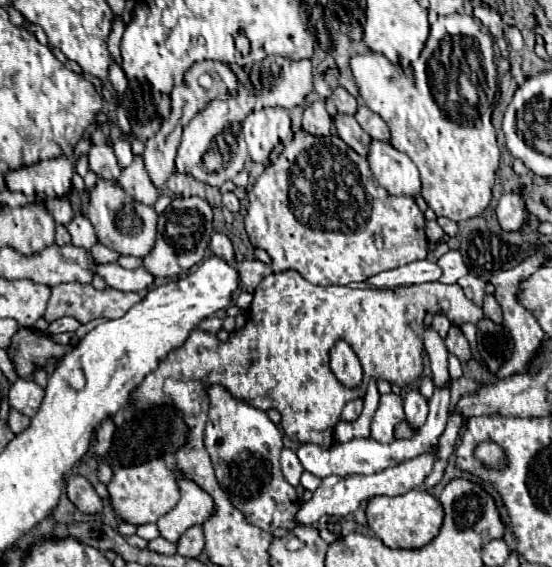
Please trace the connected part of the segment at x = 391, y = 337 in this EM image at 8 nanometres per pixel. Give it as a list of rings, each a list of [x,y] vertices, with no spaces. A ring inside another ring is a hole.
[[[297,271],[271,273],[271,275],[267,275],[267,277],[257,285],[257,289],[255,289],[255,293],[253,293],[251,307],[249,307],[247,323],[245,323],[241,329],[235,329],[235,331],[231,333],[231,337],[229,337],[225,343],[221,343],[221,341],[219,341],[215,335],[211,335],[211,333],[193,329],[191,335],[189,335],[189,339],[187,339],[181,347],[173,349],[173,351],[157,365],[157,369],[151,371],[151,373],[141,381],[141,385],[131,393],[129,399],[131,399],[131,403],[133,403],[137,409],[147,409],[147,407],[151,407],[151,405],[163,405],[163,403],[167,403],[167,397],[165,397],[163,391],[161,391],[163,381],[165,381],[167,377],[171,377],[171,379],[181,379],[181,381],[199,381],[199,379],[203,379],[207,387],[209,387],[209,385],[219,385],[219,383],[221,383],[225,389],[229,389],[231,395],[235,395],[237,399],[241,399],[241,401],[245,401],[245,403],[249,403],[249,405],[253,405],[253,407],[257,407],[257,409],[263,409],[263,411],[267,411],[269,407],[277,409],[277,411],[281,413],[281,427],[283,427],[283,431],[285,431],[285,435],[287,435],[289,439],[293,439],[293,441],[297,441],[297,443],[315,443],[315,445],[319,445],[319,447],[329,447],[329,445],[333,443],[333,427],[337,425],[337,421],[339,421],[339,417],[341,417],[343,405],[345,405],[347,401],[351,401],[351,399],[365,397],[367,383],[369,383],[371,377],[375,377],[375,379],[385,379],[385,381],[389,381],[389,383],[397,383],[399,387],[409,387],[409,385],[413,385],[413,383],[423,375],[423,341],[421,341],[421,339],[423,339],[423,317],[425,317],[425,313],[429,313],[429,311],[431,311],[431,313],[437,311],[437,299],[441,299],[441,297],[447,297],[447,301],[451,301],[449,305],[455,305],[455,301],[461,301],[461,299],[453,299],[451,295],[463,295],[463,289],[461,289],[457,283],[453,283],[453,285],[443,285],[443,283],[439,283],[439,281],[433,281],[433,283],[419,283],[419,285],[407,285],[407,287],[395,287],[395,289],[319,287],[319,285],[313,285],[313,283],[305,281]],[[339,339],[343,339],[343,341],[349,343],[349,347],[355,351],[355,355],[359,357],[361,367],[363,367],[363,381],[361,381],[359,387],[355,387],[355,389],[347,389],[345,385],[341,385],[341,381],[333,375],[333,371],[331,371],[331,367],[329,367],[329,351],[331,351],[331,347],[335,345],[335,341],[339,341]]]

